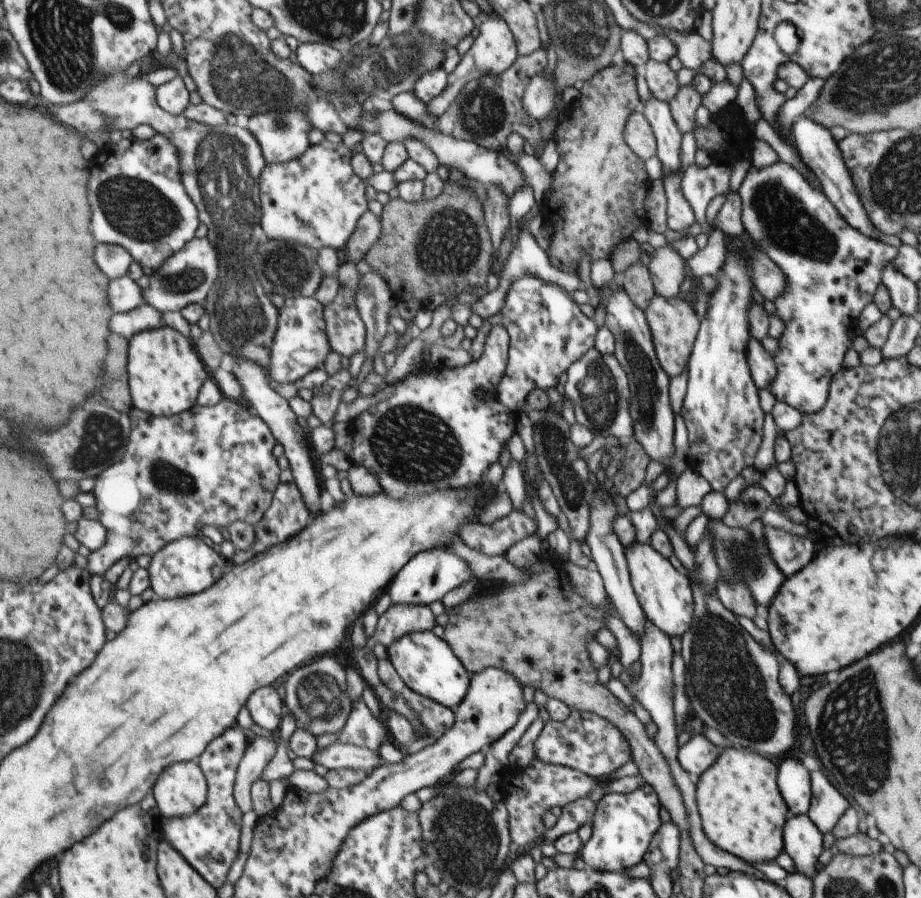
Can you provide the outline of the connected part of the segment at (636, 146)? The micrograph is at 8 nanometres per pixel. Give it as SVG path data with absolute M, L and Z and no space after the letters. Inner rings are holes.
M637 109L629 116L624 129L624 138L628 146L643 160L657 154L657 140L651 124L642 109Z

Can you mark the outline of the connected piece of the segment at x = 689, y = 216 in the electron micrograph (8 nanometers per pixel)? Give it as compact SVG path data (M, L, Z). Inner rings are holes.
M670 174L662 178L667 198L667 223L669 228L677 231L686 231L694 222L697 222L691 204L683 195L681 176Z

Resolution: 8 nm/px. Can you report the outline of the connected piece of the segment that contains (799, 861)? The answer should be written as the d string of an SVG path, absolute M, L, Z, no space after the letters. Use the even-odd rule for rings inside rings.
M790 814L783 828L784 848L795 863L796 873L809 877L818 872L819 856L824 850L823 834L807 814Z

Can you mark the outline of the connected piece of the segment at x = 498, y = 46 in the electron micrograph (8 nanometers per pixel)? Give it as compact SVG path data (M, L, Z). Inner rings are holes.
M494 15L486 16L486 20L478 28L480 33L475 38L475 43L472 44L467 54L460 59L454 72L448 75L449 79L446 88L436 98L427 103L429 113L439 117L454 102L466 82L480 80L486 74L500 75L505 70L508 70L519 57L514 35L504 19Z

